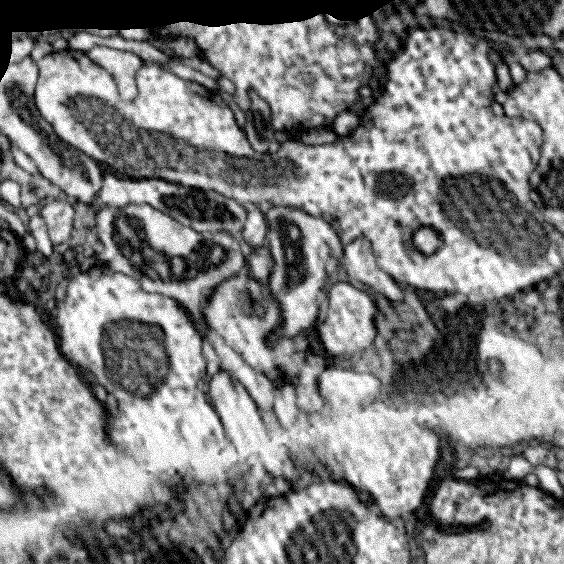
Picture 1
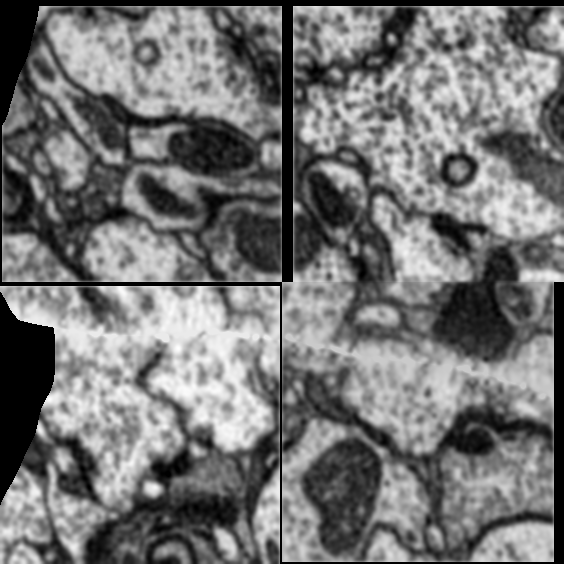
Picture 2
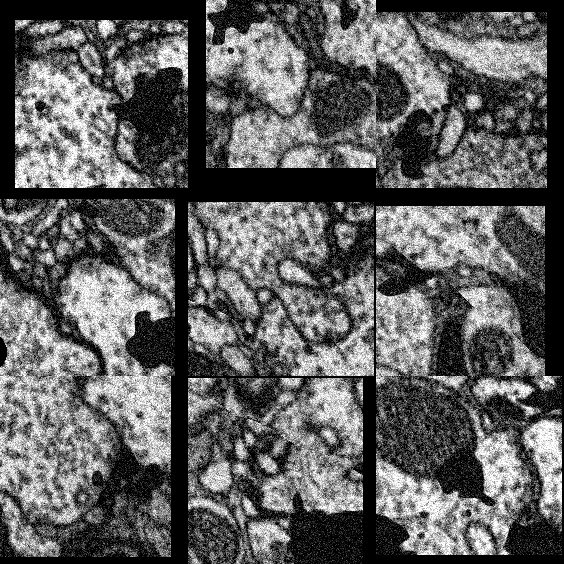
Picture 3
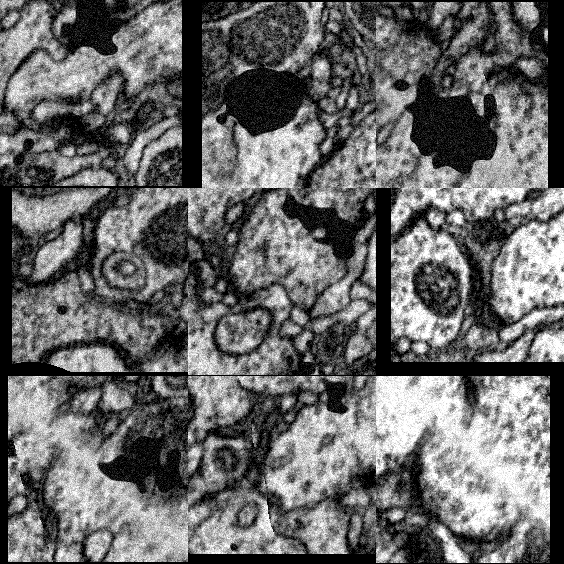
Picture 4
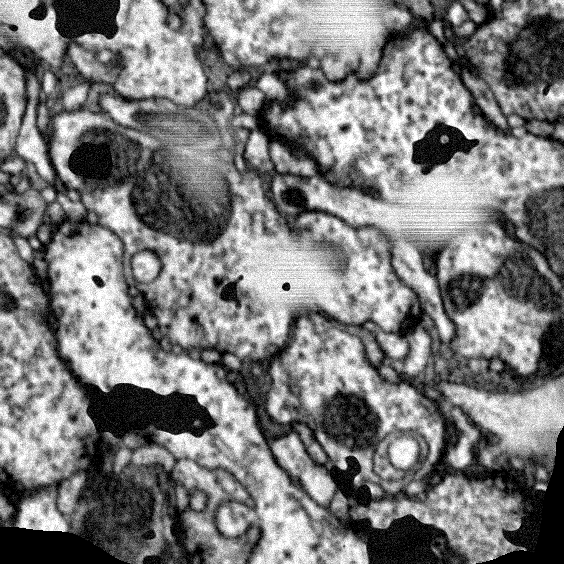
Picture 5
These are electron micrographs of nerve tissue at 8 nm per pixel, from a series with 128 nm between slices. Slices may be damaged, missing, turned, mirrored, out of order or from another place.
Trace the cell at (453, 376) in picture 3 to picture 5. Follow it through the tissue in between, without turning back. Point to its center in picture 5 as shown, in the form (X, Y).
(257, 155)

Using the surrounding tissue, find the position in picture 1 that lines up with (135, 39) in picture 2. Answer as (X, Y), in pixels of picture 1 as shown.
(124, 96)

